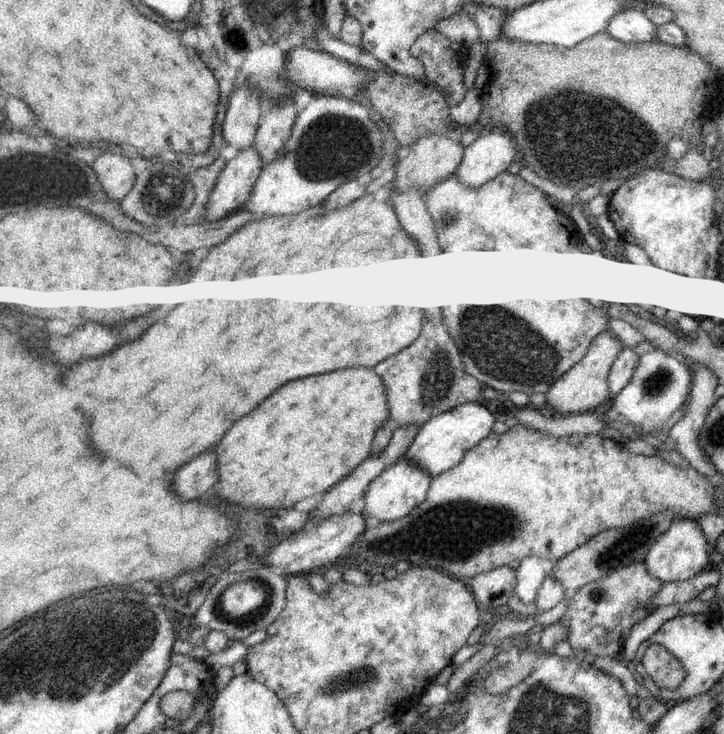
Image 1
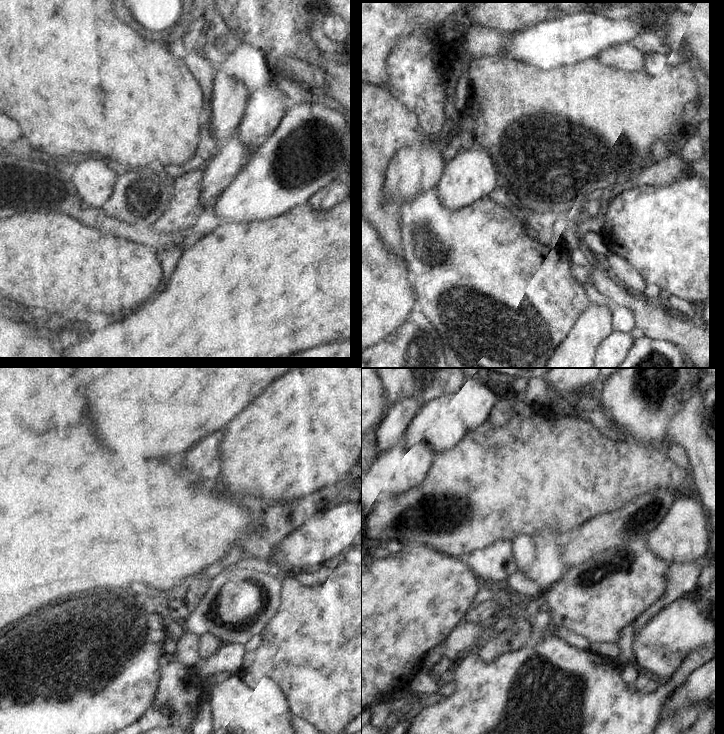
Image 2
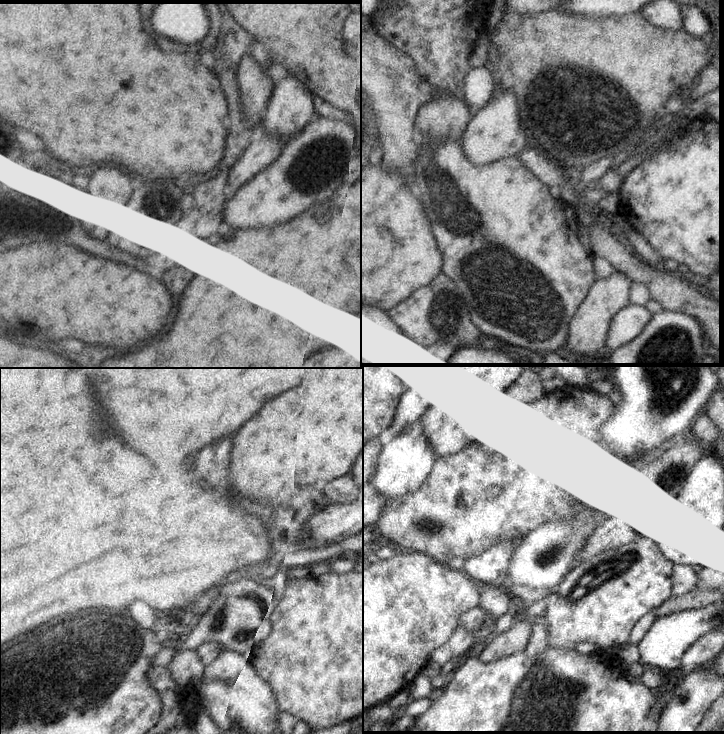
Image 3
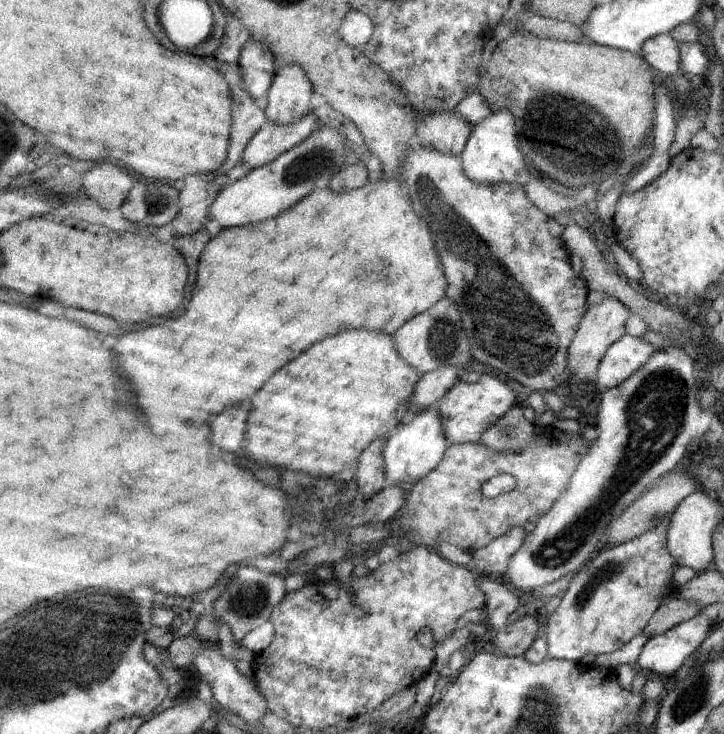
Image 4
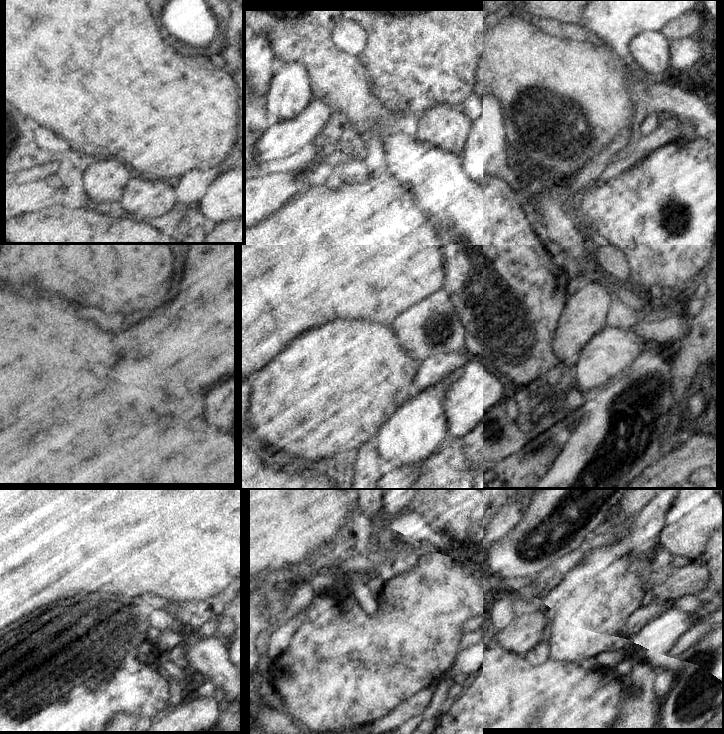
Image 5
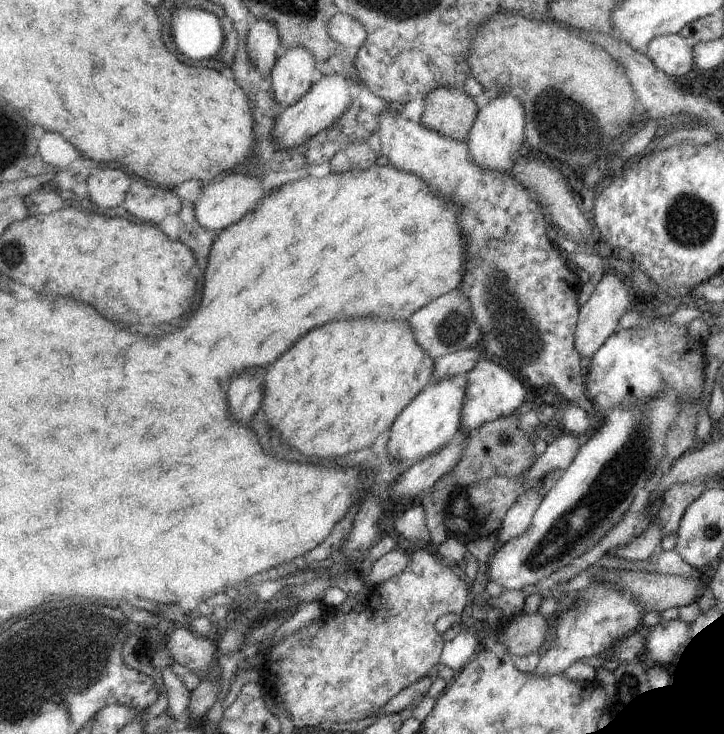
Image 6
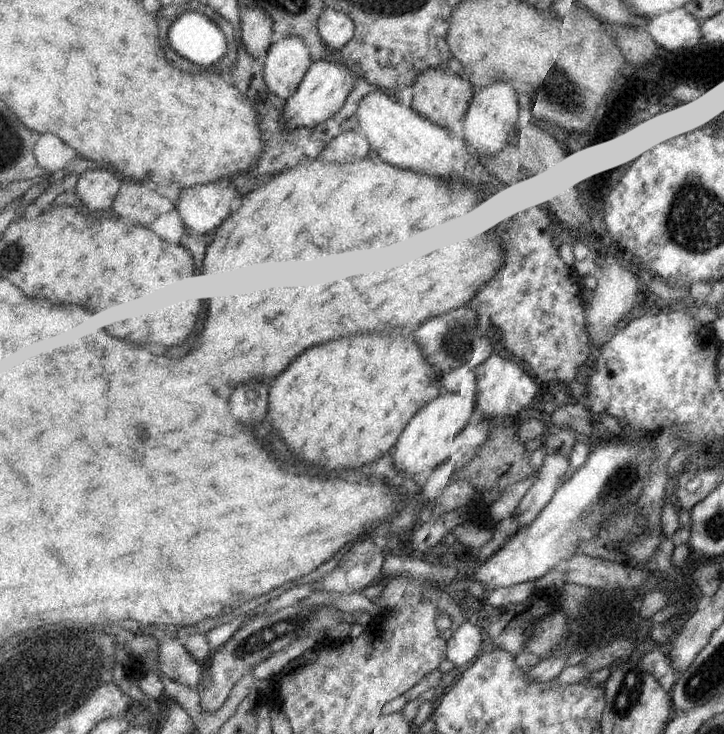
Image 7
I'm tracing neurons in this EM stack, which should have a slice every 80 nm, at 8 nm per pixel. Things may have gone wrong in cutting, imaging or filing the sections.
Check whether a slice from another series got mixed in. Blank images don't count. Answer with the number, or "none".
none

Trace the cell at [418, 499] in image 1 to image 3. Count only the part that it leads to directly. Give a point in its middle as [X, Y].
[403, 466]

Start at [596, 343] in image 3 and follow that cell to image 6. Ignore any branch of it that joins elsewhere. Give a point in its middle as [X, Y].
[600, 319]

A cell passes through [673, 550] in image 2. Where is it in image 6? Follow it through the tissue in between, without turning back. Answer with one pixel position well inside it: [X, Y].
[709, 526]

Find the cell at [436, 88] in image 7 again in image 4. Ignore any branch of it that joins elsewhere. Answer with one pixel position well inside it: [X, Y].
[448, 132]

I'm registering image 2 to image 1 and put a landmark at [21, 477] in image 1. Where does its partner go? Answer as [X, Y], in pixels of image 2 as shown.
[15, 473]

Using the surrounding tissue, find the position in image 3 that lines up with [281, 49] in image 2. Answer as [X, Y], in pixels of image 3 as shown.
[302, 52]

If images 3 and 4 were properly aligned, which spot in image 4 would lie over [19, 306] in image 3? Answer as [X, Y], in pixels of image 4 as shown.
[31, 278]

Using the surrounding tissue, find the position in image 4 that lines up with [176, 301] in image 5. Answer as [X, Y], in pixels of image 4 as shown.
[192, 311]

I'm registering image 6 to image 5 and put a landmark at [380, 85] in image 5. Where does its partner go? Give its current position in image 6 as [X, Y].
[383, 78]

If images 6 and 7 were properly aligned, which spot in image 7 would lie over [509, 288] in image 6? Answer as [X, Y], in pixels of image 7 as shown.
[515, 285]

